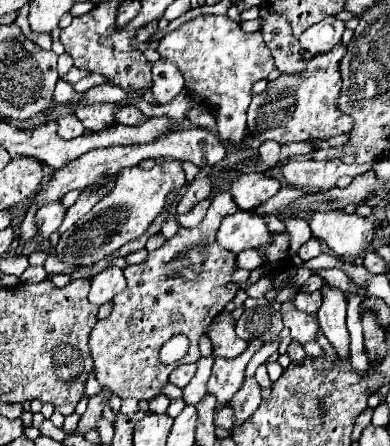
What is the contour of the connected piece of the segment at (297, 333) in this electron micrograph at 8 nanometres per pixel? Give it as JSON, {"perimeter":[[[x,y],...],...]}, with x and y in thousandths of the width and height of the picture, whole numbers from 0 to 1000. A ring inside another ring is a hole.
{"perimeter":[[[749,673],[728,677],[723,682],[723,717],[728,717],[728,731],[744,735],[744,758],[769,767],[774,776],[795,762],[810,762],[815,753],[815,713],[810,704],[785,704],[785,700],[769,700],[754,691]]]}

